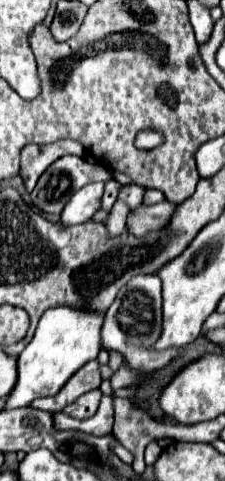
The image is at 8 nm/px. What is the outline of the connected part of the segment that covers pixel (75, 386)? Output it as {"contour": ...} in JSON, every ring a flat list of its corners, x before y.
{"contour":[[92,360,88,364,84,364,68,382,66,386,56,394,56,396,50,396,50,398,38,398,34,400,34,408,40,408,40,410,48,410,48,412,62,412,64,406,72,404,78,396,82,396,84,392,88,390,94,390,100,386,102,382,102,376,98,372,98,360]]}

